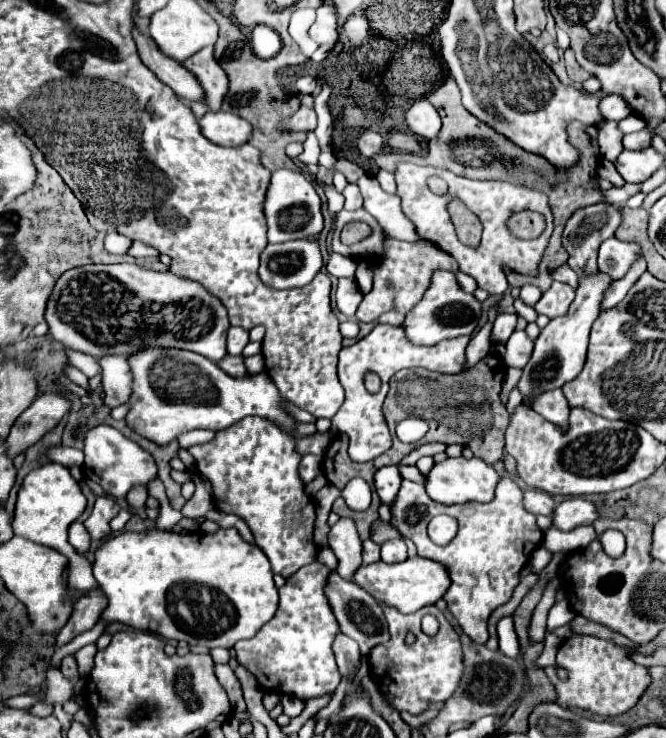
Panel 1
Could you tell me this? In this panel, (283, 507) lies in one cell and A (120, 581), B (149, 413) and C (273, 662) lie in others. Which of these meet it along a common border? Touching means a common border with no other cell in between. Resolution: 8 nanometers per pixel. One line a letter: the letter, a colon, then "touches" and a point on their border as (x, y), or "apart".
A: touches (266, 555)
B: touches (265, 418)
C: touches (300, 568)

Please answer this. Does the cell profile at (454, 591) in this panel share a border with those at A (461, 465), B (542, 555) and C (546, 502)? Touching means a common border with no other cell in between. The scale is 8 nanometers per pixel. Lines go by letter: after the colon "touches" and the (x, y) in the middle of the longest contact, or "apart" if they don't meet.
A: touches (461, 503)
B: touches (532, 552)
C: touches (526, 508)

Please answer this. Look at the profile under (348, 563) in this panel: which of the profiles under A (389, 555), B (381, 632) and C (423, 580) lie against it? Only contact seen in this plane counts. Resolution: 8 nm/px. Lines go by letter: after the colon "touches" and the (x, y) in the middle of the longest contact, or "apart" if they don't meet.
A: apart
B: touches (341, 577)
C: touches (355, 571)

